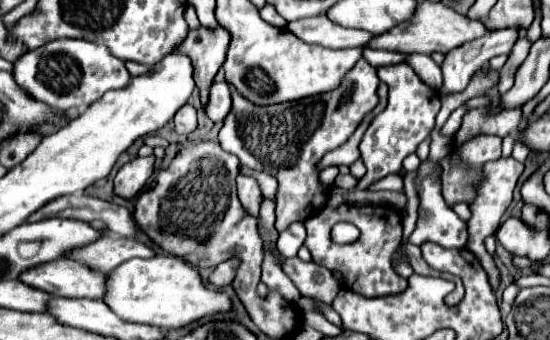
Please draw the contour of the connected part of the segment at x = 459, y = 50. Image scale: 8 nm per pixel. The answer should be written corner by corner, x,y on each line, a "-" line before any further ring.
492,31
472,43
464,43
444,55
442,61
443,86
442,95
450,91
462,91
468,85
468,79
484,67
484,63
494,55
510,55
518,31

